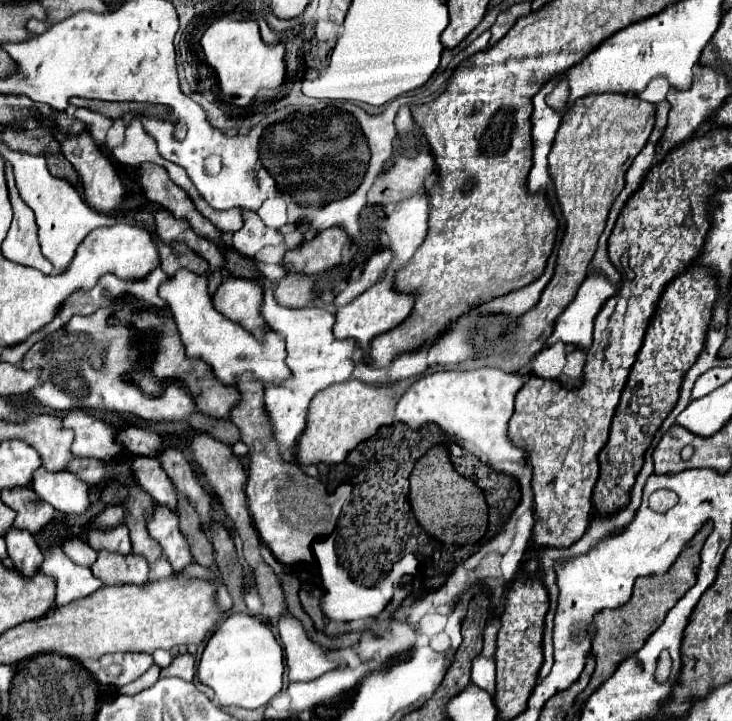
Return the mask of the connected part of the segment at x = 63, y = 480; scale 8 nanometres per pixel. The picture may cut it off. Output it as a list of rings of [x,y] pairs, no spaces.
[[[40,467],[34,473],[32,487],[36,495],[50,503],[60,513],[84,513],[90,507],[90,489],[84,485],[84,481],[76,479],[68,471],[60,473],[48,473],[44,467]]]

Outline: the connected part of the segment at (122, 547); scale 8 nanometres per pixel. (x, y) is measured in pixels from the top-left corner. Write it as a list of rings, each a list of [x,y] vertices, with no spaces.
[[[118,525],[110,531],[98,531],[98,529],[90,529],[86,535],[88,545],[92,545],[92,549],[100,551],[108,551],[108,553],[120,553],[120,555],[128,555],[130,553],[130,537],[128,537],[128,529],[126,525]]]

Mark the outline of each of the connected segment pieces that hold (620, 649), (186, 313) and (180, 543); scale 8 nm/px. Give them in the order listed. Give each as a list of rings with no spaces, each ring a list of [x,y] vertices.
[[[706,521],[706,525],[694,535],[694,539],[686,545],[686,549],[678,555],[678,561],[666,571],[666,573],[652,573],[648,577],[638,577],[634,583],[632,597],[626,605],[616,607],[616,609],[602,609],[594,617],[594,627],[596,635],[592,641],[592,653],[596,657],[596,669],[590,677],[588,687],[584,693],[580,693],[580,705],[616,671],[618,663],[626,657],[632,655],[644,645],[644,641],[650,637],[652,631],[658,629],[658,625],[664,621],[666,613],[678,603],[678,599],[696,583],[696,571],[700,565],[700,549],[712,531],[712,521]]]
[[[180,269],[164,285],[160,285],[158,295],[164,301],[168,301],[168,307],[172,311],[174,321],[176,321],[176,327],[178,327],[178,333],[182,337],[188,357],[198,357],[198,359],[204,359],[208,365],[212,365],[216,379],[222,385],[236,387],[236,381],[244,371],[254,373],[266,385],[268,383],[272,383],[272,385],[284,383],[284,381],[288,381],[288,377],[292,377],[290,369],[284,363],[284,359],[286,359],[284,337],[272,329],[266,335],[266,339],[260,343],[242,325],[230,321],[220,311],[216,311],[210,295],[208,295],[206,277],[200,277],[192,271]]]
[[[168,507],[154,509],[152,517],[148,519],[148,531],[150,537],[162,547],[162,553],[170,561],[174,573],[180,573],[194,561],[188,539],[184,539],[184,533],[180,531],[178,515]]]

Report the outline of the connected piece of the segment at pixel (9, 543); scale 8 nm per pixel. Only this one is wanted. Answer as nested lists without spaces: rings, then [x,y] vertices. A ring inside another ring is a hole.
[[[10,529],[8,535],[4,535],[6,539],[6,547],[8,547],[8,555],[14,563],[14,569],[26,577],[32,579],[36,575],[36,571],[40,569],[44,555],[38,549],[34,537],[28,531],[20,531],[20,529]]]

